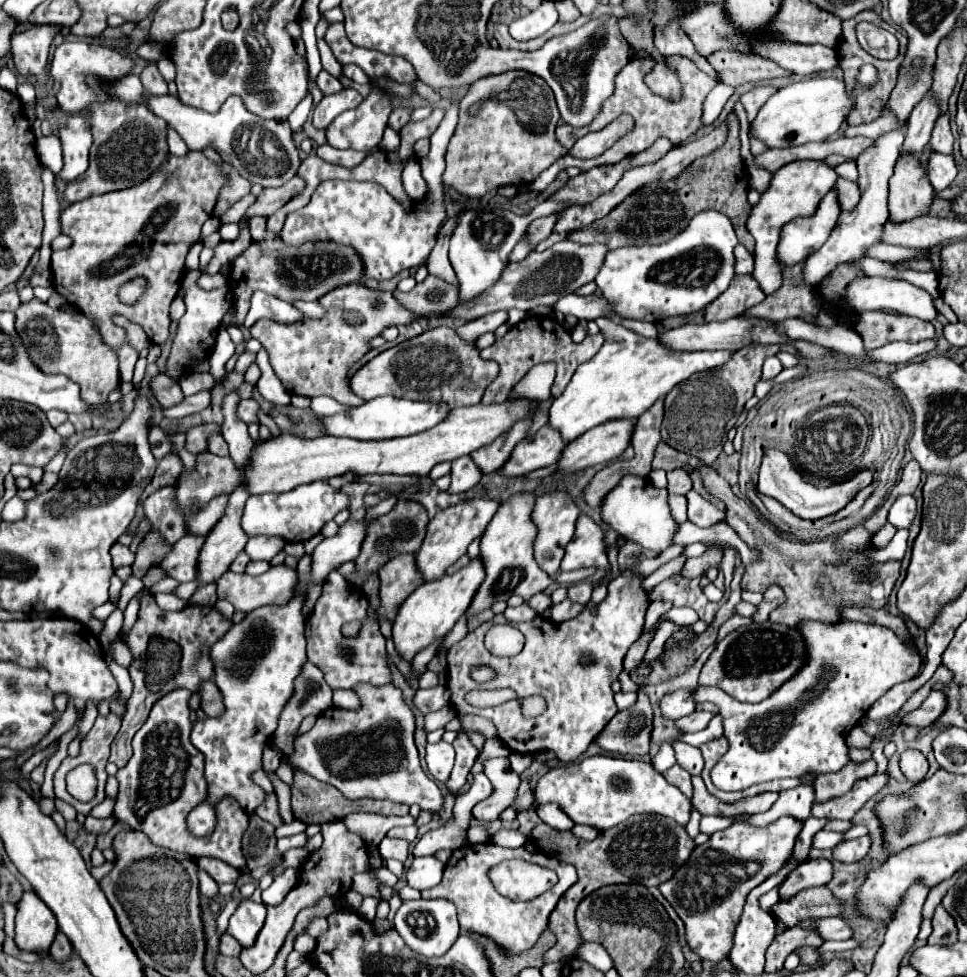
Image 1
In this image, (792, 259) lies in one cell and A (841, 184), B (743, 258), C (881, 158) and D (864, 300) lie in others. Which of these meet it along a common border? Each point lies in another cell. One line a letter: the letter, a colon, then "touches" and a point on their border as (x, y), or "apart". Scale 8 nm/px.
A: touches (838, 199)
B: apart
C: touches (826, 239)
D: apart

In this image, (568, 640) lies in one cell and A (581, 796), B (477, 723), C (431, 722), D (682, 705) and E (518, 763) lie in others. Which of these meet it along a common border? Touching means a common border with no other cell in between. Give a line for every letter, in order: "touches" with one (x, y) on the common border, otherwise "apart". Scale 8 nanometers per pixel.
A: touches (568, 763)
B: touches (467, 713)
C: touches (454, 709)
D: apart
E: touches (522, 753)

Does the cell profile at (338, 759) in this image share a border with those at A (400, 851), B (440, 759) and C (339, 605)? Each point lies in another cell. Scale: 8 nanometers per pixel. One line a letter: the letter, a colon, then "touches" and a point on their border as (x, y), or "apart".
A: apart
B: touches (433, 778)
C: touches (371, 684)

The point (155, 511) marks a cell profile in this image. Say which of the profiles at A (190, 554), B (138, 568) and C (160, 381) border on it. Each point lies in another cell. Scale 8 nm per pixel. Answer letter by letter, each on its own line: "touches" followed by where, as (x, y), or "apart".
A: touches (178, 539)
B: touches (160, 538)
C: apart

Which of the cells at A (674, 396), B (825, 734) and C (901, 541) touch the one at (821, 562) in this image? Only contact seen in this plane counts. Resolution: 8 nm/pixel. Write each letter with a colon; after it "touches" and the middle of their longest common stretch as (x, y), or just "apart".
A: touches (685, 453)
B: touches (817, 620)
C: touches (879, 562)

